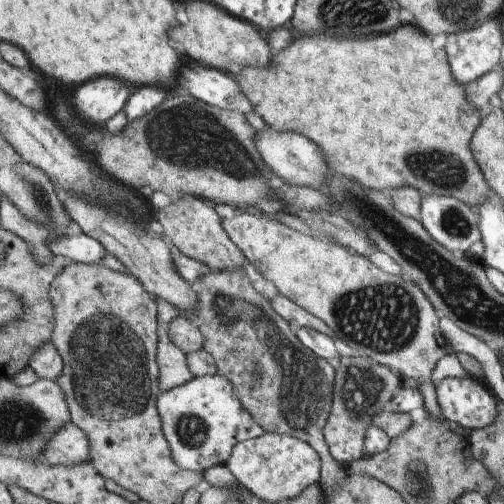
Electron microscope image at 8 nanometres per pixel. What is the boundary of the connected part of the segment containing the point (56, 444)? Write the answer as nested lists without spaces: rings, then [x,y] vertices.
[[[70,420],[63,424],[45,444],[41,458],[47,464],[83,464],[90,462],[89,442],[85,435]]]

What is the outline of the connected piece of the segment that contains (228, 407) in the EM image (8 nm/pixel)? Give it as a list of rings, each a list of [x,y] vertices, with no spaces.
[[[216,372],[192,377],[185,384],[160,392],[155,406],[171,458],[181,470],[202,473],[210,467],[223,465],[235,444],[265,433],[241,406],[233,384]]]

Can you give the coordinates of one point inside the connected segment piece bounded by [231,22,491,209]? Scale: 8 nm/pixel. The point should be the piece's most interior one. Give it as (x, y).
(362, 101)

